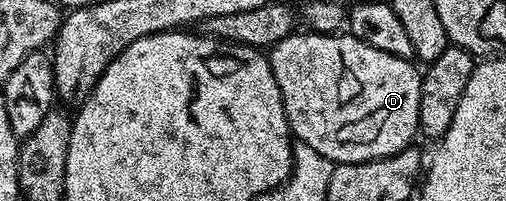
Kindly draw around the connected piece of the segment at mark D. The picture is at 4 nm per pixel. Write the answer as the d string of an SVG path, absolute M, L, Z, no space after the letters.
M293 33L282 37L267 52L268 64L274 73L274 81L278 81L278 89L284 98L284 112L288 118L288 130L299 142L310 145L310 149L315 149L317 153L322 153L322 157L329 159L334 165L337 163L365 163L371 159L385 159L394 153L404 151L413 142L412 138L417 138L420 122L418 121L418 97L420 96L421 72L417 64L411 58L403 59L401 56L395 56L394 53L383 52L382 49L376 49L366 41L356 39L349 33L335 34L317 34Z

